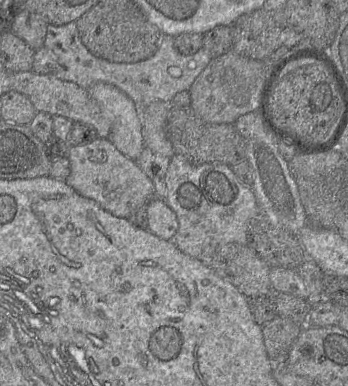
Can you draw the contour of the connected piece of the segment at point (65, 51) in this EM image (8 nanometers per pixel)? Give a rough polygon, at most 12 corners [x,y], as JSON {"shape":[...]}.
{"shape":[[76,22],[48,24],[57,78],[86,90],[113,85],[139,108],[171,104],[212,60],[180,54],[162,34],[136,63],[93,55]]}

